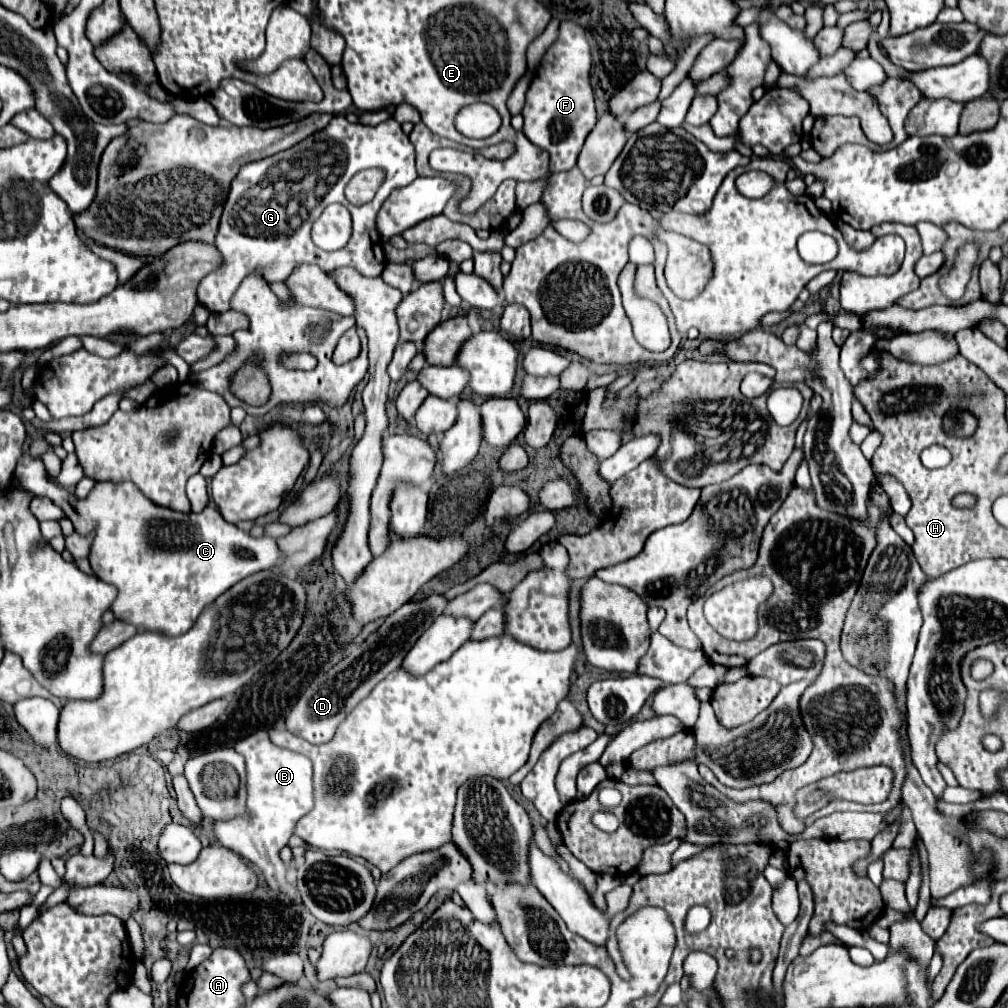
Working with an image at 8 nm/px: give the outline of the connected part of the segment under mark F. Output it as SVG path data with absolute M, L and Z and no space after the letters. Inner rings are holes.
M563 20L559 36L545 52L537 66L537 74L527 90L527 102L523 108L523 134L551 156L551 170L569 170L577 164L577 156L583 148L587 132L597 122L593 88L591 88L591 52L585 38L585 28L577 22Z

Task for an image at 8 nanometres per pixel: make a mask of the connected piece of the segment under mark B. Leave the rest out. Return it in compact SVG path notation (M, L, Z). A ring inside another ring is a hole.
M255 732L251 736L247 736L247 740L241 740L235 744L235 750L245 756L245 764L247 764L247 808L243 812L243 816L233 816L231 820L217 820L211 824L211 834L213 838L221 844L227 846L235 852L239 852L245 860L249 860L251 864L255 864L267 878L269 886L275 892L285 894L287 898L293 898L293 890L289 888L287 880L285 880L285 864L279 858L279 852L283 846L287 846L289 838L293 836L295 824L299 822L301 816L305 816L307 812L311 812L313 808L313 768L311 768L311 760L307 760L307 756L285 750L275 746L269 740L267 732Z

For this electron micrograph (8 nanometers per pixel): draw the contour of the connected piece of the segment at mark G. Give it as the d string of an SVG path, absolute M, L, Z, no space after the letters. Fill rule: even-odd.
M343 114L333 116L323 132L315 132L307 140L295 144L295 148L245 164L231 184L219 234L215 238L215 246L223 254L225 264L201 280L197 292L199 302L213 314L231 310L231 296L237 292L241 280L255 268L273 274L285 272L285 280L299 264L315 264L325 272L349 266L369 278L381 276L387 258L383 240L375 228L377 212L393 190L411 184L417 176L413 144L397 120L365 126L351 124ZM365 168L383 168L385 180L369 204L353 206L347 202L343 190L347 182ZM331 202L349 208L353 216L353 236L343 250L323 252L311 242L309 232L311 224Z

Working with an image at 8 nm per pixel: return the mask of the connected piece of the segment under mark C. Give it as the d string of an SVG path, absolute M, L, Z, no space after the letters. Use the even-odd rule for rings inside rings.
M29 452L21 454L13 484L27 488L35 496L47 496L61 506L81 536L95 534L89 554L91 568L99 580L119 590L111 610L119 620L143 630L157 630L167 636L187 632L203 608L227 588L255 572L275 568L281 560L273 536L255 538L225 522L211 506L199 514L181 514L155 506L131 482L95 484L89 496L79 500L49 480L43 462L29 456Z

